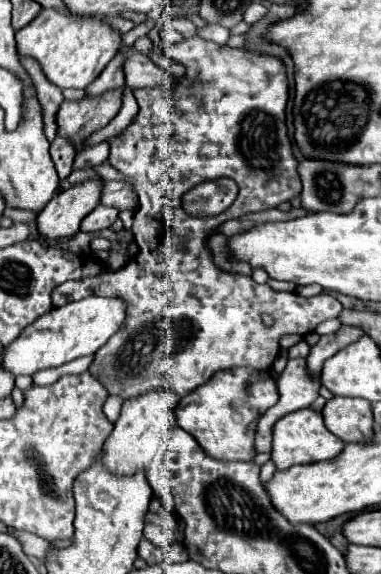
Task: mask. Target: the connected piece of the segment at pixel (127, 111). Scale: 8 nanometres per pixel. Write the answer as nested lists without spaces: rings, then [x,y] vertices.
[[[126,87],[124,93],[122,93],[122,107],[120,107],[120,111],[118,111],[118,115],[116,115],[116,121],[110,123],[108,127],[104,127],[104,129],[100,129],[90,135],[90,137],[86,139],[83,149],[92,147],[104,140],[112,139],[112,137],[116,137],[116,135],[120,135],[120,133],[136,119],[136,115],[138,115],[138,103],[136,103],[134,93],[130,91],[130,87]]]

